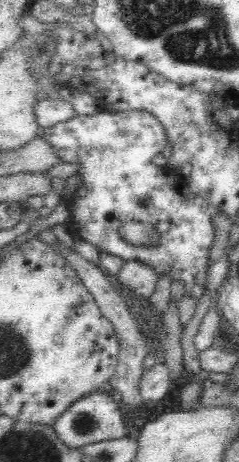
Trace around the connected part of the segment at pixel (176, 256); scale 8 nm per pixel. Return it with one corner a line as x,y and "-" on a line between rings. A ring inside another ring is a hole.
99,110
94,116
76,115
66,122
45,128
44,138
52,145
54,152
57,152
61,163
81,164
81,169
77,173
81,173
83,180
68,203
69,215
65,221
70,233
91,243
99,251
119,256
123,261
138,260
150,266
159,276
166,274
170,276
171,281
179,280
184,290
198,303
207,288
206,265
209,264
209,252
217,236
213,216
217,216
222,210
205,201
203,197
193,194
186,182
181,184
179,194
181,180
167,178
173,170
153,166
154,156
162,153
163,147
168,144
163,124
147,111
117,111
117,114
111,114
-
128,220
153,224
162,236
162,242
157,247
133,247
119,235
119,226

